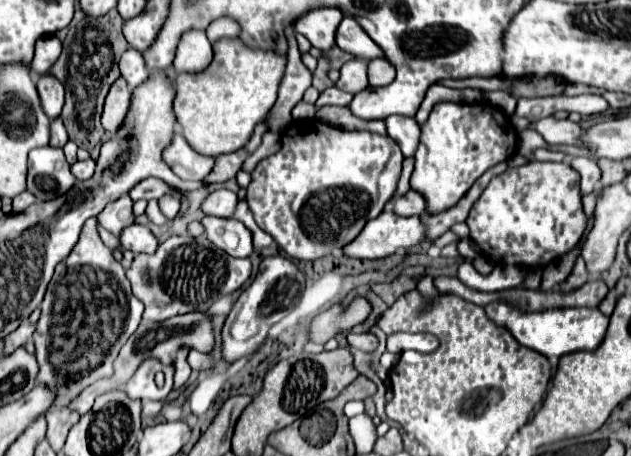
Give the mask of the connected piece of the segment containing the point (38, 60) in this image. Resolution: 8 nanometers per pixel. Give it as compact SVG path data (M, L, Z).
M44 35L40 37L40 41L36 41L36 51L34 51L34 59L30 63L32 71L38 75L48 73L48 69L56 63L56 59L62 53L62 43L56 35Z

